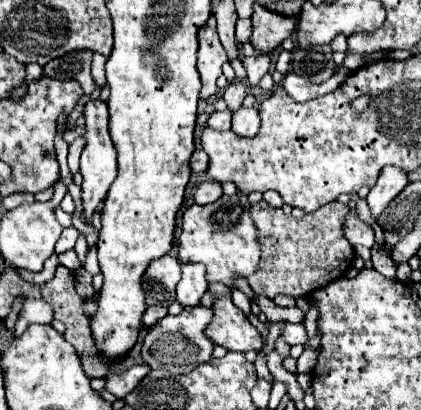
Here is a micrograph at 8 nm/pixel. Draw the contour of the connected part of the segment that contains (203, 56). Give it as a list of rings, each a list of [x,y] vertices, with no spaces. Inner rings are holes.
[[[210,17],[198,31],[198,73],[202,79],[200,99],[206,99],[218,91],[216,79],[222,75],[222,65],[226,61],[226,51],[216,35],[216,19]]]

